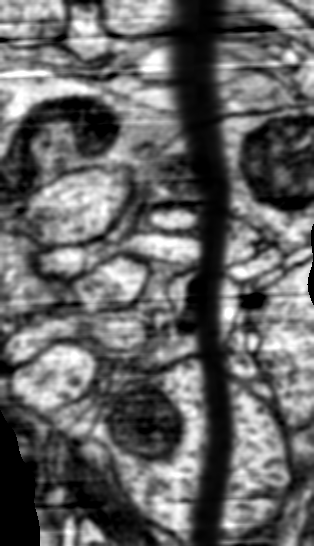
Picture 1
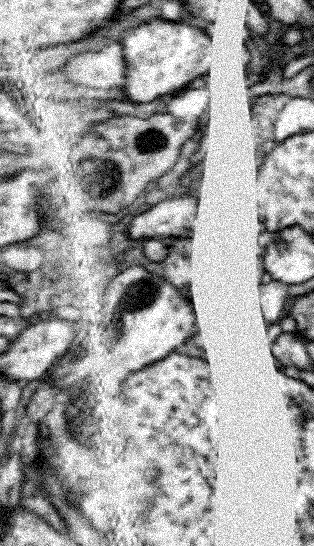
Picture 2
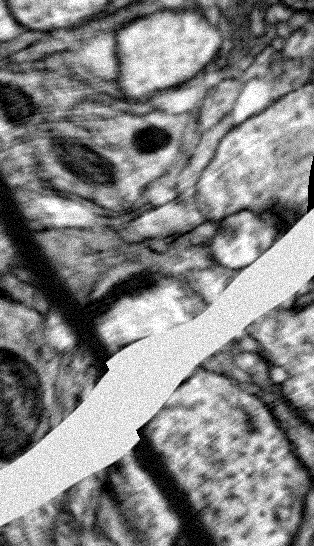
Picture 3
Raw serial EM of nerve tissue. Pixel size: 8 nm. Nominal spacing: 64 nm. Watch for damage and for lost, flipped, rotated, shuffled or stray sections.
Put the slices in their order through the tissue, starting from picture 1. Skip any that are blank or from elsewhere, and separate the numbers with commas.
1, 2, 3

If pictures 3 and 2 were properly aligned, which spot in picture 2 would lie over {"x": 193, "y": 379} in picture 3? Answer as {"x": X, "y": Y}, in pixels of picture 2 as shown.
{"x": 165, "y": 360}

